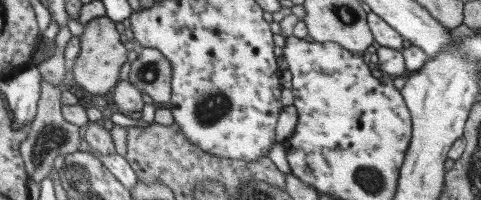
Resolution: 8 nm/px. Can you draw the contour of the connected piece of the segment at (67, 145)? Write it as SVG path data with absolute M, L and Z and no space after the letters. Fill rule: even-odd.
M41 79L40 95L36 102L36 113L30 122L29 133L21 141L19 146L20 157L29 179L39 184L40 180L47 177L49 170L53 167L53 160L56 156L65 156L77 151L81 139L81 129L62 117L60 108L62 104L58 101L60 94L66 87L53 87Z

